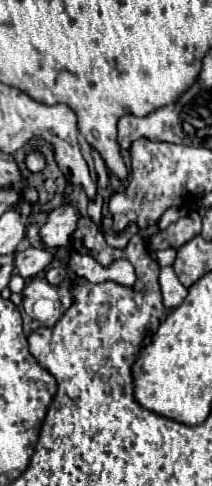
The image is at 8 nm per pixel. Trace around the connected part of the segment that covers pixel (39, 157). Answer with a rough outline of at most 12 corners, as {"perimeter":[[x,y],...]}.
{"perimeter":[[33,151],[25,157],[25,165],[31,173],[45,169],[45,155]]}

